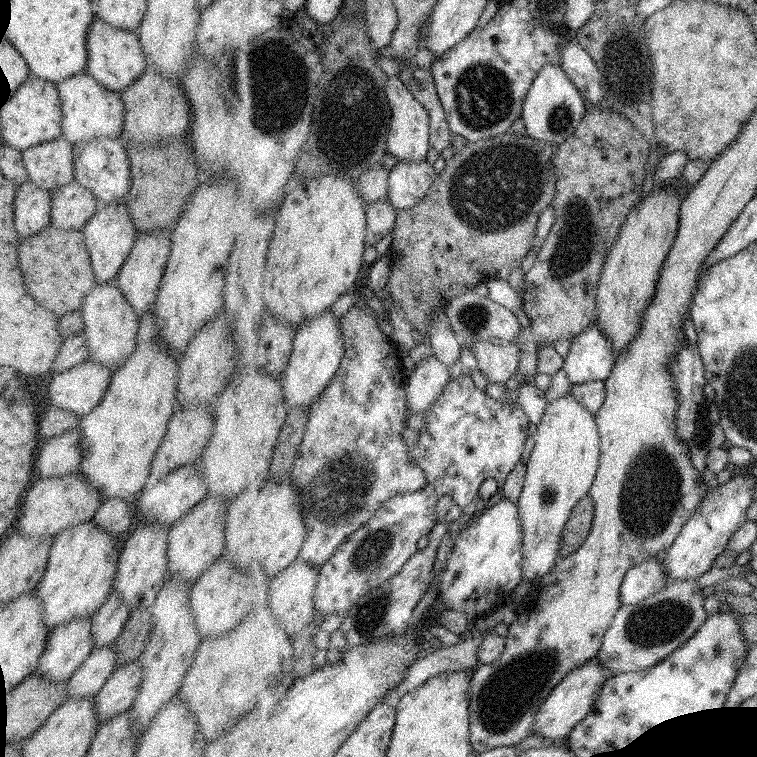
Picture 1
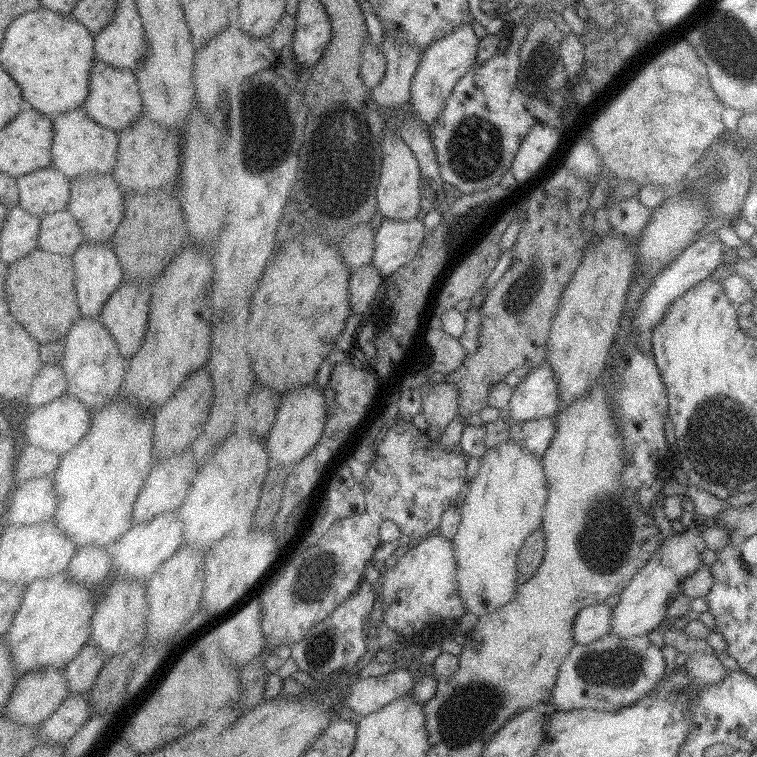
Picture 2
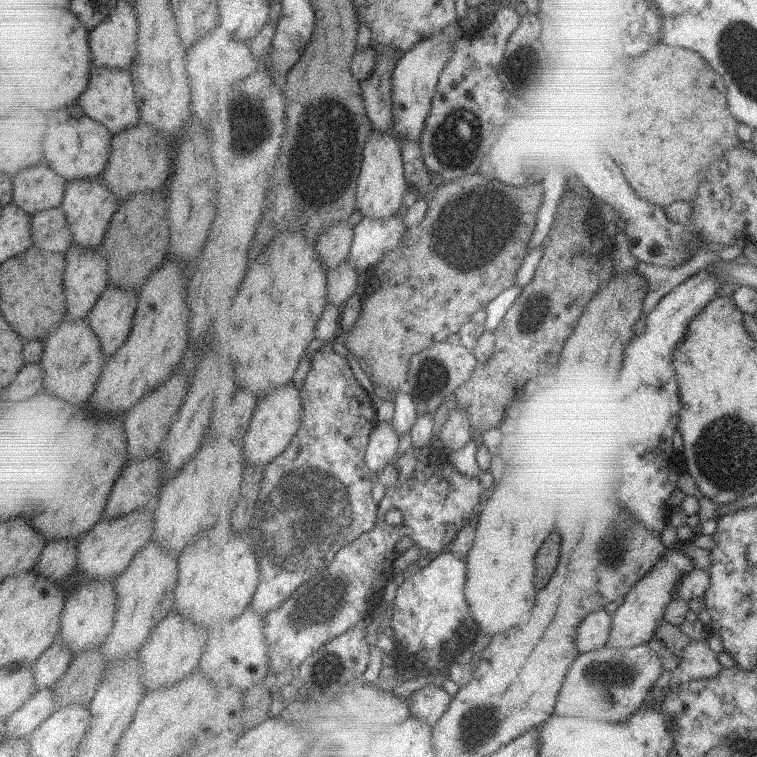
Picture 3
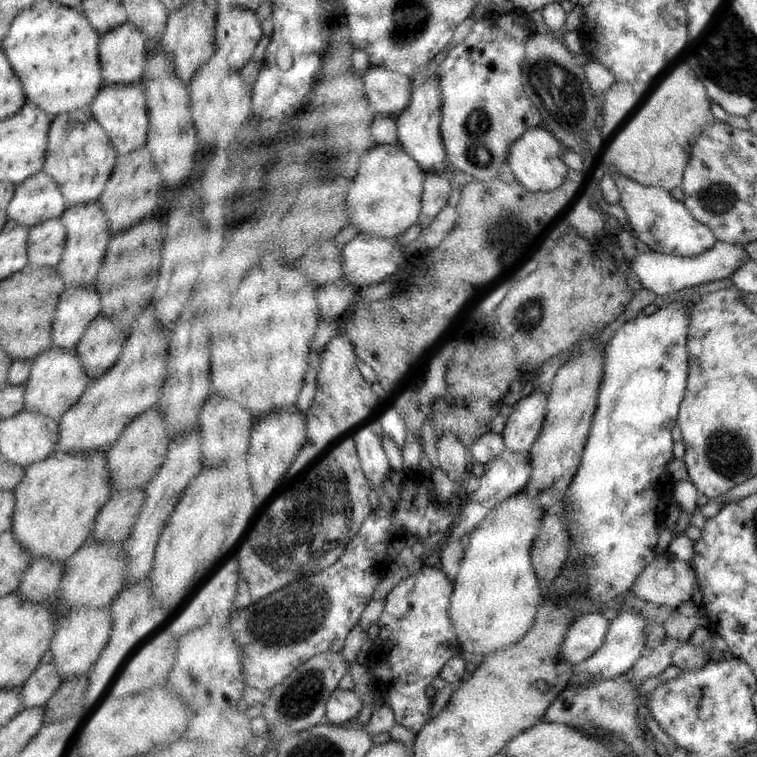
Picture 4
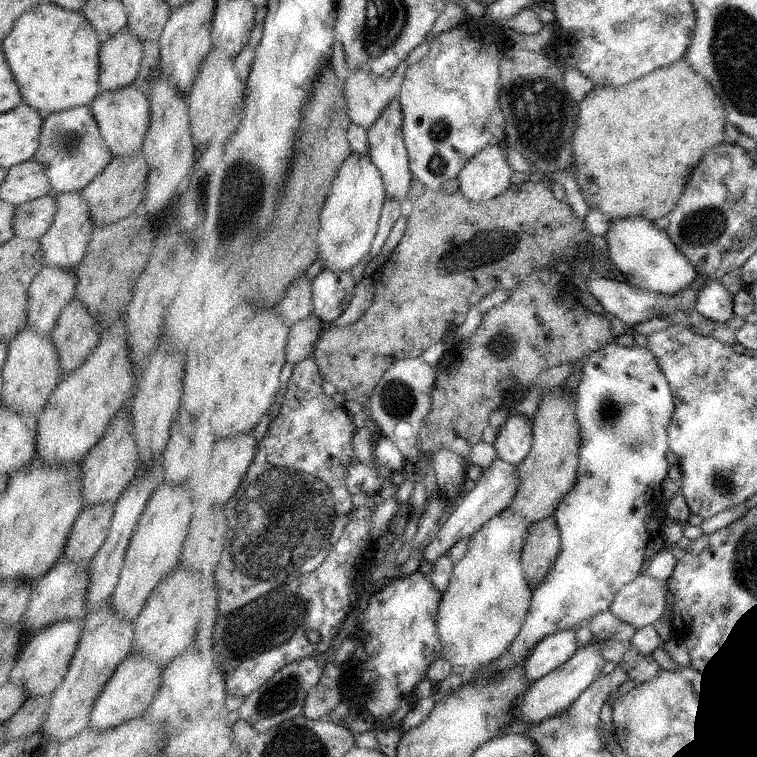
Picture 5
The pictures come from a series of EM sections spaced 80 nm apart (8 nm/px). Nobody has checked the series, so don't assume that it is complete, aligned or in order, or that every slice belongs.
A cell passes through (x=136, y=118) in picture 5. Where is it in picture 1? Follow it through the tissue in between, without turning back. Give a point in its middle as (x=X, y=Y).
(x=114, y=56)

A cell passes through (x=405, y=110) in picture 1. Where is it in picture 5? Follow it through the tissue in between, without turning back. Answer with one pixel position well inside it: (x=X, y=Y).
(x=349, y=226)

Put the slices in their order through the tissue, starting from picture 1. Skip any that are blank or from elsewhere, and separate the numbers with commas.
1, 2, 3, 4, 5

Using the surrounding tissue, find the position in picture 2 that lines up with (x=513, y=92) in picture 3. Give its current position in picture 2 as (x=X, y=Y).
(x=531, y=105)

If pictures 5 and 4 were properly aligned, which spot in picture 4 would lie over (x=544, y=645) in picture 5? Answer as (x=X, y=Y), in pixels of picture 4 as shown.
(x=566, y=634)

